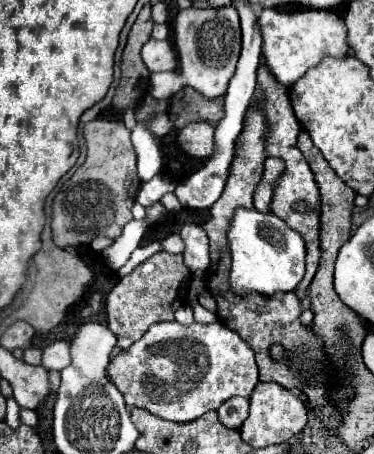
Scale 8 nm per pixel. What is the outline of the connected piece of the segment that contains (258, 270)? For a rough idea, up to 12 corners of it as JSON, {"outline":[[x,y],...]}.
{"outline":[[237,208],[229,290],[293,292],[305,244],[281,218]]}

